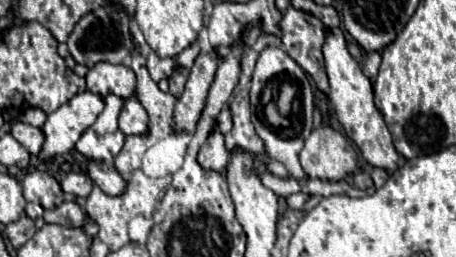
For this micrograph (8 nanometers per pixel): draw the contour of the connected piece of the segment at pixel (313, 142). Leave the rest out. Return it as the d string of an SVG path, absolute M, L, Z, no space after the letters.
M328 125L310 133L300 153L300 165L310 179L340 181L354 173L358 155L348 139Z

